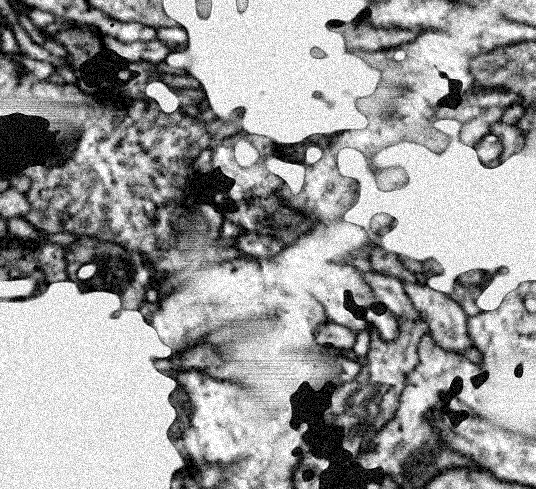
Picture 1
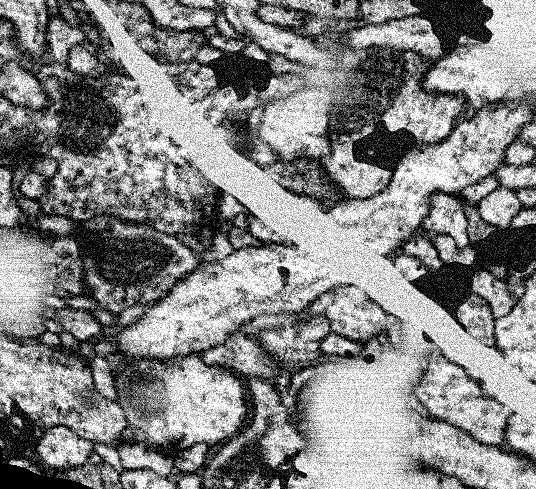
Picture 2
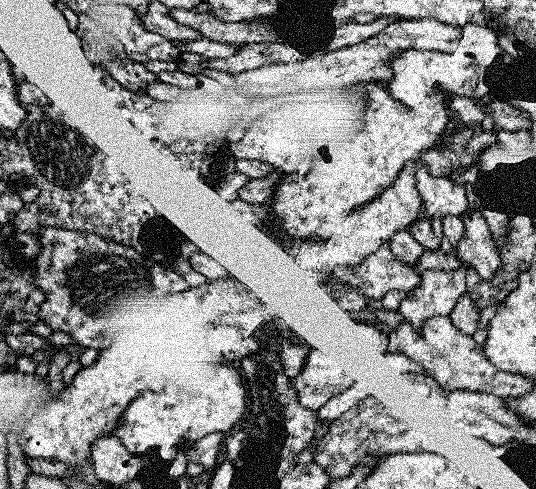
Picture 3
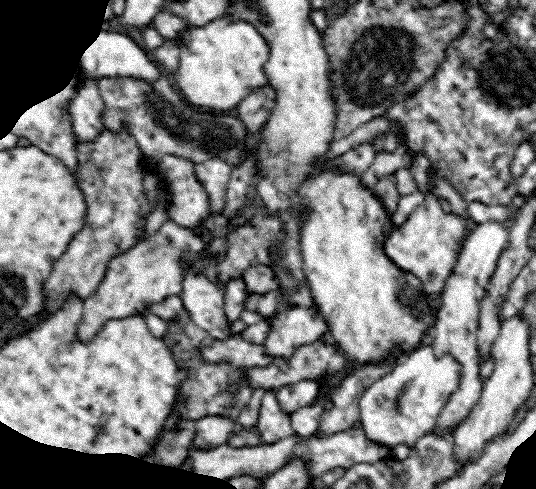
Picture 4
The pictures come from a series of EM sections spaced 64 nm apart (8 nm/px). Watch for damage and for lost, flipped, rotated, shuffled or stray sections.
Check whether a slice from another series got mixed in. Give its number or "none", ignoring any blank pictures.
none

